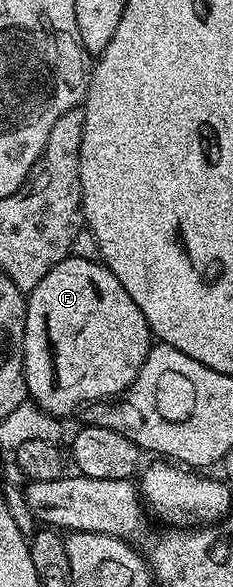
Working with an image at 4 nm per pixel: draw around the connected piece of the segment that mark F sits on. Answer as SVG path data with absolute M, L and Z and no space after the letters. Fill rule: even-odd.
M68 256L26 298L26 322L24 323L24 351L22 362L26 368L26 392L29 400L43 413L66 419L75 409L95 402L105 401L125 391L136 379L152 344L152 334L140 307L132 303L132 295L124 291L120 279L99 261L89 261Z

